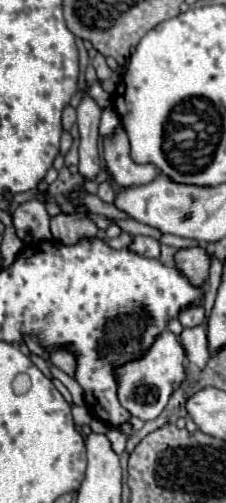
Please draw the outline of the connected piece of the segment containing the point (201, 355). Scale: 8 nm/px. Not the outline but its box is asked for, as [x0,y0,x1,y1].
[179,324,209,370]

